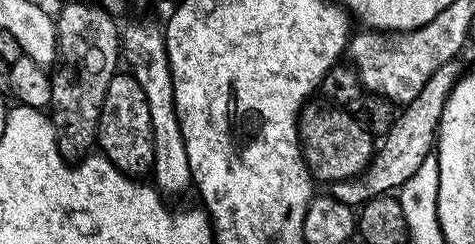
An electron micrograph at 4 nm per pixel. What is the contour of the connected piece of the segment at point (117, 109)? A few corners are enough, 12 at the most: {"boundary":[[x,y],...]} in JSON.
{"boundary":[[118,73],[99,113],[97,147],[123,174],[155,157],[139,81]]}

